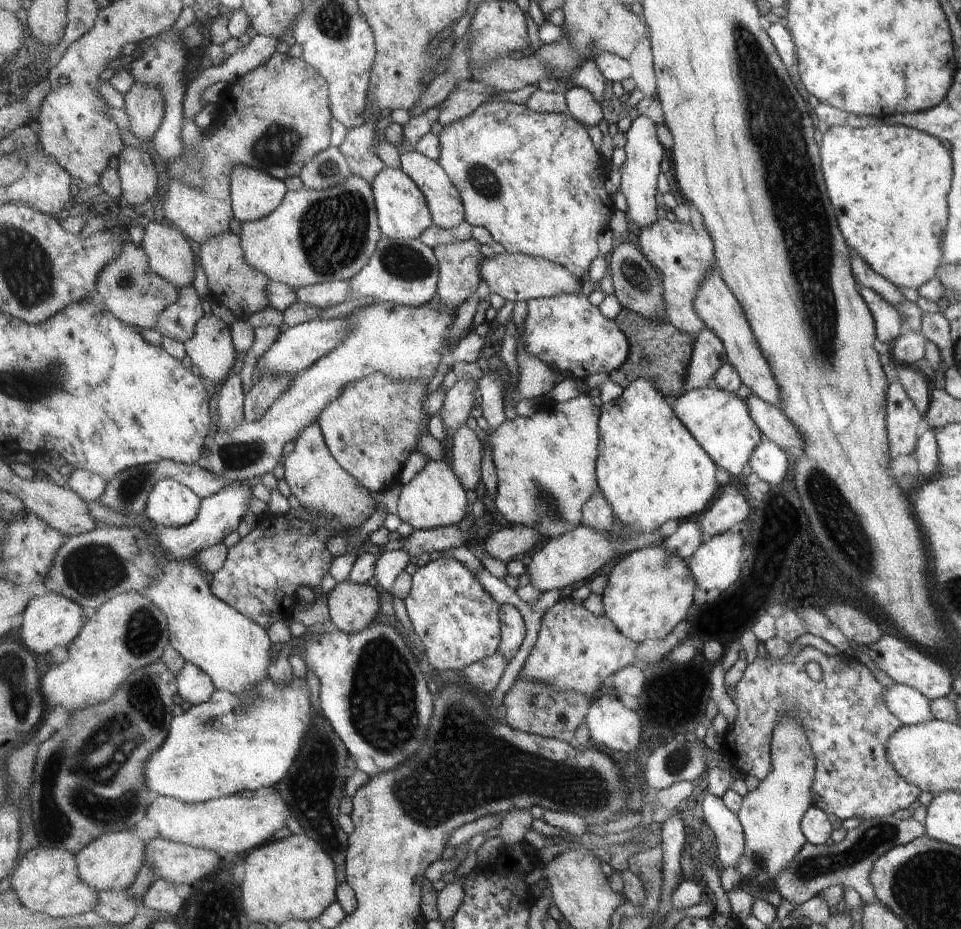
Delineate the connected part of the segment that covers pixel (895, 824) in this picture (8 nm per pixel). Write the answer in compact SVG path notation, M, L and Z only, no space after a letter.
M891 815L862 820L856 828L848 830L839 843L813 846L806 842L789 862L789 866L773 876L772 888L779 892L781 898L798 906L830 886L849 886L859 894L864 904L871 904L876 898L867 874L871 872L873 862L889 849L907 844L923 835L923 824L919 824L913 817L898 819Z

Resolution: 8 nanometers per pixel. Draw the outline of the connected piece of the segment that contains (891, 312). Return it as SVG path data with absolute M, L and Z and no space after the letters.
M859 286L857 292L871 313L877 340L881 343L892 344L900 335L899 326L901 326L903 316L873 290Z

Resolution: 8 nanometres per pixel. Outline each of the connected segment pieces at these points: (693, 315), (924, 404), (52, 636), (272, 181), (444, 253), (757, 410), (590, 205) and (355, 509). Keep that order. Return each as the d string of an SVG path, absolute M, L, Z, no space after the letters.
M662 218L649 228L640 229L638 241L647 260L662 274L667 306L665 312L669 323L675 324L683 332L696 335L706 324L699 320L698 313L694 311L695 294L707 272L715 269L714 247L711 248L713 244L708 232L704 228L695 230L691 224L685 224L679 219L671 221Z
M895 365L897 383L905 390L907 398L915 406L917 412L924 416L929 408L930 382L917 370L907 366Z
M48 591L41 597L34 597L22 614L22 625L15 633L25 646L37 654L50 654L57 647L68 647L88 623L85 609L71 598L58 592Z
M237 164L232 175L232 205L235 217L242 223L251 220L261 220L273 214L286 199L289 188L284 180L271 176L270 173L260 171L247 164Z
M470 238L434 247L438 262L437 295L447 308L458 308L472 298L481 284L481 244Z
M753 392L745 400L750 416L763 436L784 451L788 451L789 448L803 449L803 438L793 423L789 422L779 409L767 404L765 400L757 398Z
M494 100L480 104L475 111L463 119L442 127L438 135L441 141L441 154L439 164L445 168L445 172L454 181L455 188L458 188L459 194L462 196L463 204L466 212L466 222L471 226L482 226L486 228L492 238L501 244L507 253L521 253L524 255L541 257L551 260L561 266L565 266L575 278L583 278L583 274L587 274L593 262L597 257L603 254L599 251L597 238L601 236L601 232L608 229L609 219L615 212L611 194L607 194L605 188L605 180L608 175L605 158L595 150L589 132L583 128L582 124L567 114L543 113L531 110L529 106L524 104L516 104L507 100Z
M315 422L299 434L295 450L285 458L283 486L294 494L303 508L313 508L325 518L337 518L346 530L359 526L361 528L375 512L376 502L372 491L337 462L325 442L319 422Z

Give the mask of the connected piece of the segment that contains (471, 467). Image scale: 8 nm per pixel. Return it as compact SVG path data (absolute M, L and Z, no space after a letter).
M467 424L457 426L449 435L452 439L451 459L448 461L465 490L475 492L482 481L483 443Z

